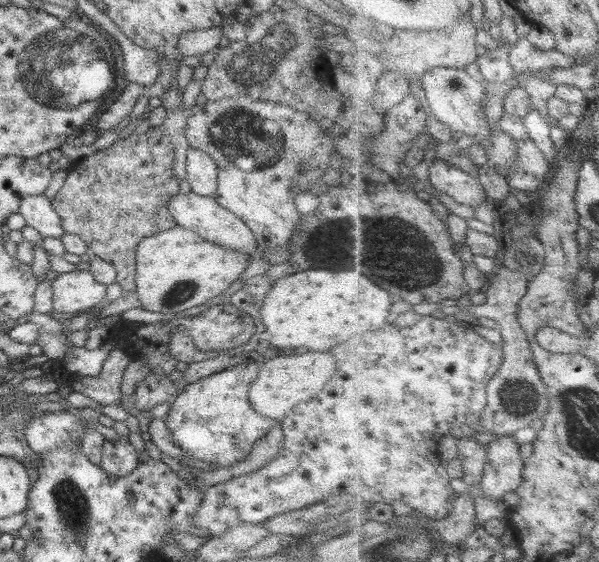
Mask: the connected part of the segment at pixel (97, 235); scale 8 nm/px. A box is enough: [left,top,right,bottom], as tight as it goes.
[50,132,180,293]

